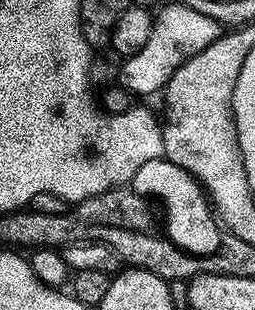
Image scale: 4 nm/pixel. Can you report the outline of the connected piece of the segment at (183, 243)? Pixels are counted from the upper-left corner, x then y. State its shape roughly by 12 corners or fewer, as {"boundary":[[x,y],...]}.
{"boundary":[[161,156],[144,162],[130,187],[158,196],[166,236],[196,256],[222,237],[207,189]]}

